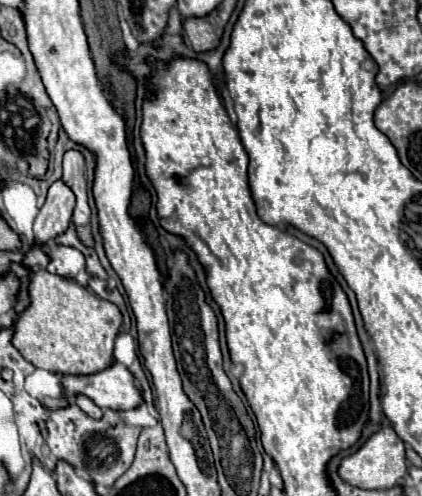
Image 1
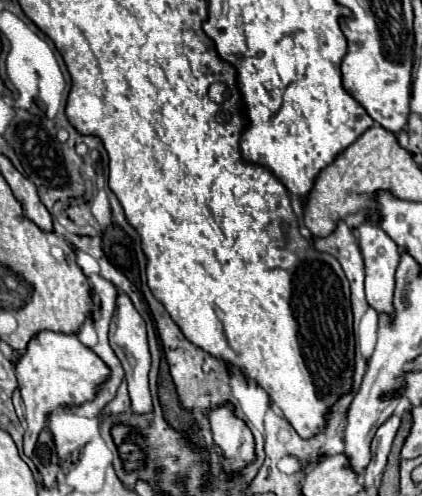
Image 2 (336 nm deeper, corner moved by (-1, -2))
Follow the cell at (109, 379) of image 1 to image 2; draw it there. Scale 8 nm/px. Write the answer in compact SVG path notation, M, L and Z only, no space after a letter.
M49 330L39 332L29 342L29 348L21 356L15 370L17 370L19 390L25 402L25 418L27 418L25 454L27 456L33 454L39 432L47 428L47 420L57 408L91 402L97 396L97 390L111 376L109 366L91 348L83 346L75 334L59 334Z

